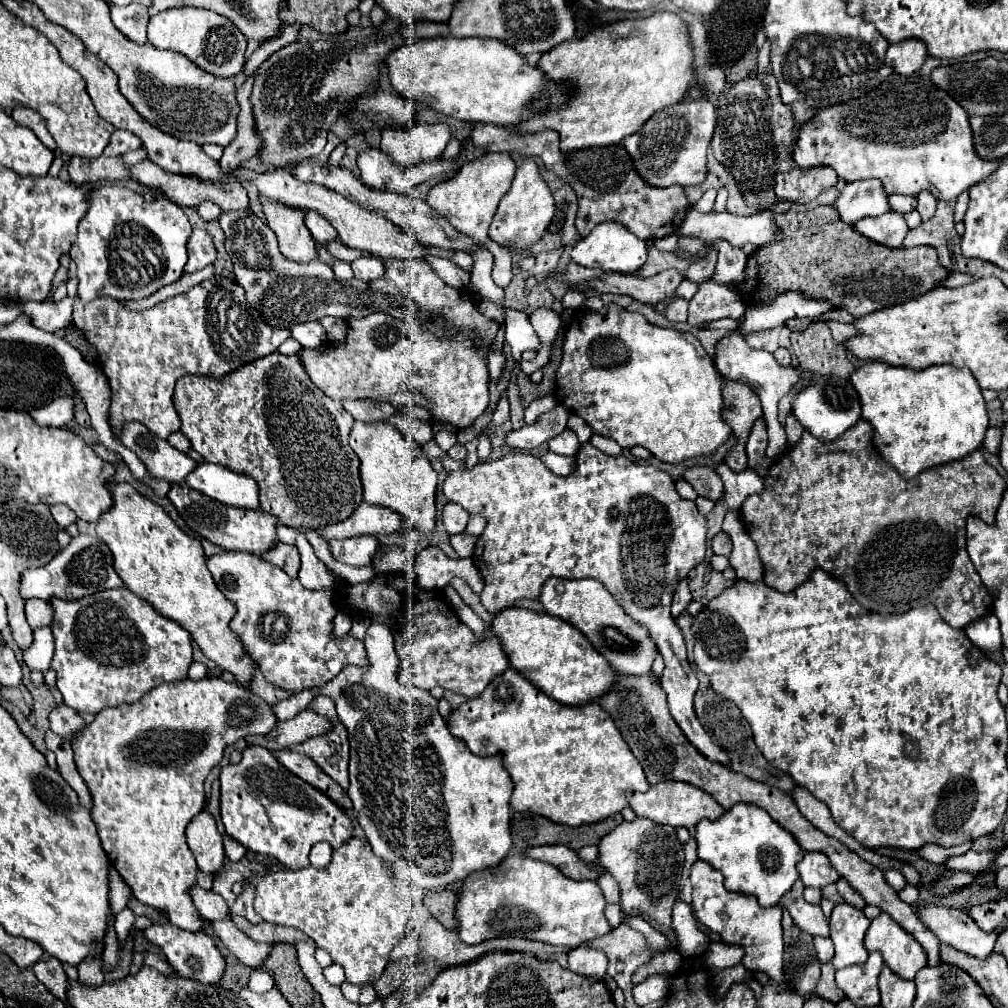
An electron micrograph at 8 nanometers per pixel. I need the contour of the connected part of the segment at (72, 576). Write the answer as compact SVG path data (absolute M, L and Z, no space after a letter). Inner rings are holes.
M78 534L72 538L72 542L62 548L54 560L50 560L42 568L32 568L22 572L20 578L20 594L22 598L40 598L50 604L52 598L58 600L80 600L82 596L90 596L94 592L100 592L102 588L122 588L124 582L114 572L112 566L112 552L110 548L100 542L98 536Z

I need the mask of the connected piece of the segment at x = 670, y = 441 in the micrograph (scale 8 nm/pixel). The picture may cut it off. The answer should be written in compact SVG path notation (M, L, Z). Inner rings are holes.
M614 304L606 306L602 314L578 314L574 324L570 324L564 338L564 358L556 372L556 384L556 398L560 398L560 404L582 416L594 434L608 436L622 448L644 446L656 460L668 464L710 456L732 434L732 428L722 418L724 378L698 338L688 332L652 326L642 314L620 310Z

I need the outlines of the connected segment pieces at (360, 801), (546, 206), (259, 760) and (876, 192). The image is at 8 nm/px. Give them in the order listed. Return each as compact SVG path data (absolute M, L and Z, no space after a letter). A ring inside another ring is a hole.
M370 624L366 632L366 652L370 668L346 666L324 686L302 690L290 700L274 704L272 712L276 720L294 718L294 712L306 708L318 694L326 694L336 702L338 716L342 724L346 724L350 738L350 788L346 794L354 804L354 818L362 826L374 854L392 862L394 874L404 874L416 886L438 892L452 882L462 882L470 872L496 868L512 846L510 796L514 784L510 774L502 768L498 756L480 758L448 732L448 726L436 708L438 700L432 698L430 692L408 688L398 682L398 656L394 652L394 636L390 628L384 624Z
M526 158L516 170L510 190L500 200L500 206L494 214L488 236L492 242L496 242L500 246L514 246L516 250L526 250L542 238L548 224L552 222L554 212L556 212L556 206L554 206L554 198L550 194L550 188L542 180L536 162L532 158Z
M246 746L238 764L222 768L220 784L220 814L226 834L252 852L278 858L288 868L306 868L314 844L328 842L338 848L352 836L352 818L314 786L290 776L262 746Z
M878 180L846 184L832 206L838 210L840 220L846 224L856 224L866 216L880 216L890 212L888 196Z

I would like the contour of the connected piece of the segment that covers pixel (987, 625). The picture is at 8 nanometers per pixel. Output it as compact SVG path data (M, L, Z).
M994 614L984 616L980 620L974 620L966 626L968 638L986 652L996 652L1002 648L1002 638L1000 638L1000 624Z

